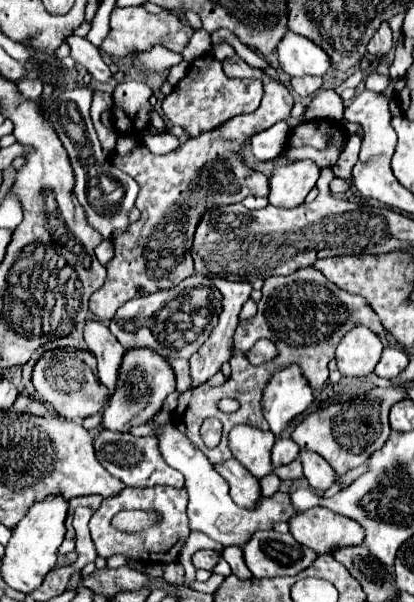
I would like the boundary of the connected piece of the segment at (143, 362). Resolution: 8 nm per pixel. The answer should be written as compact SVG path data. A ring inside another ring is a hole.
M131 348L125 350L123 362L119 366L119 376L115 392L109 398L109 404L103 410L101 426L103 430L129 432L133 426L147 424L163 406L165 398L175 392L175 372L167 358L149 348Z

